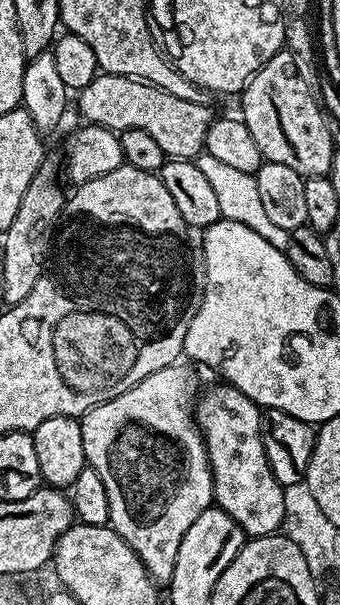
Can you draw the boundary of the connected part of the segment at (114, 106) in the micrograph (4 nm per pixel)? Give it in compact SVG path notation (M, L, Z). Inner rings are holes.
M98 72L97 78L76 94L75 105L81 108L84 120L91 125L107 127L114 131L138 129L147 131L159 147L163 147L166 158L193 159L205 148L205 136L209 124L215 119L215 113L209 105L187 103L176 95L167 95L159 87L149 85L146 81L137 81L133 77L111 75Z

